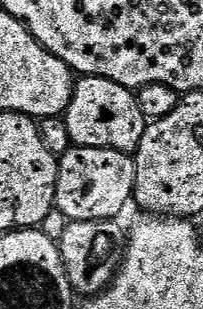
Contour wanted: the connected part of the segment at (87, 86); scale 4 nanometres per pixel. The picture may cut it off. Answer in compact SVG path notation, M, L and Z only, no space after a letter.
M81 76L74 83L73 97L63 114L69 139L79 148L110 148L136 153L147 127L147 118L137 101L137 92L102 76Z

